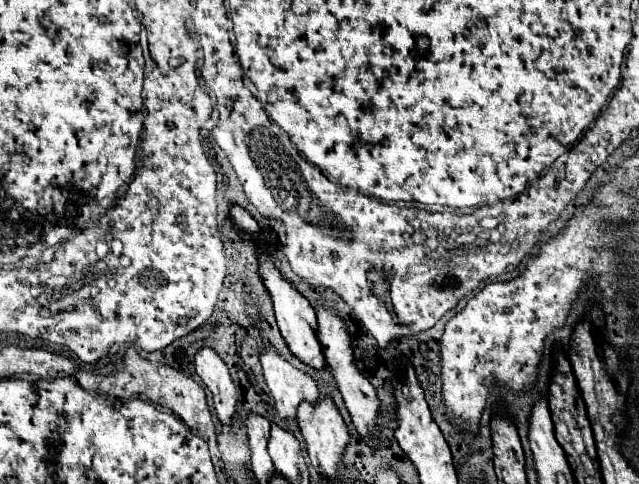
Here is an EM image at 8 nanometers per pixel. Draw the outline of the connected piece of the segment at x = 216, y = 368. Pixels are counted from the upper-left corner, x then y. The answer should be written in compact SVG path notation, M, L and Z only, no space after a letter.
M205 346L195 354L195 372L201 376L201 380L213 394L213 404L219 422L231 424L231 416L237 404L237 390L229 376L227 364L213 348Z

